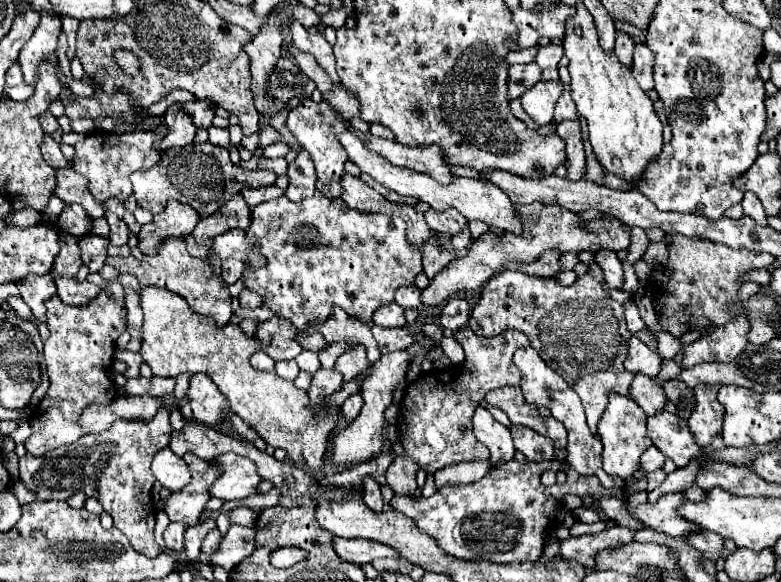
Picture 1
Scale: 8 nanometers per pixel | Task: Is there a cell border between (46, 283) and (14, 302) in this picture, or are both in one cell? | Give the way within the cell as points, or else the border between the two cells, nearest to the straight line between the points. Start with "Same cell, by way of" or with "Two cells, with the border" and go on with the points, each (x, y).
Two cells, with the border (19, 296), (20, 298), (24, 299), (26, 305), (28, 305), (28, 307), (32, 309), (32, 313), (34, 314), (36, 321)

